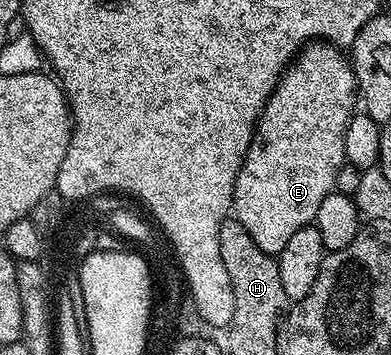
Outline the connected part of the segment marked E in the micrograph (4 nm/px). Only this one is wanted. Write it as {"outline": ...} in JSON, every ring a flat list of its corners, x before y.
{"outline":[[312,41,291,60,255,124,255,136,237,173,231,202,233,217,245,225,257,249,278,257,297,229,314,224,321,201,325,201,325,197,335,190,337,173,343,168,345,129,356,107,355,69,340,48]]}

